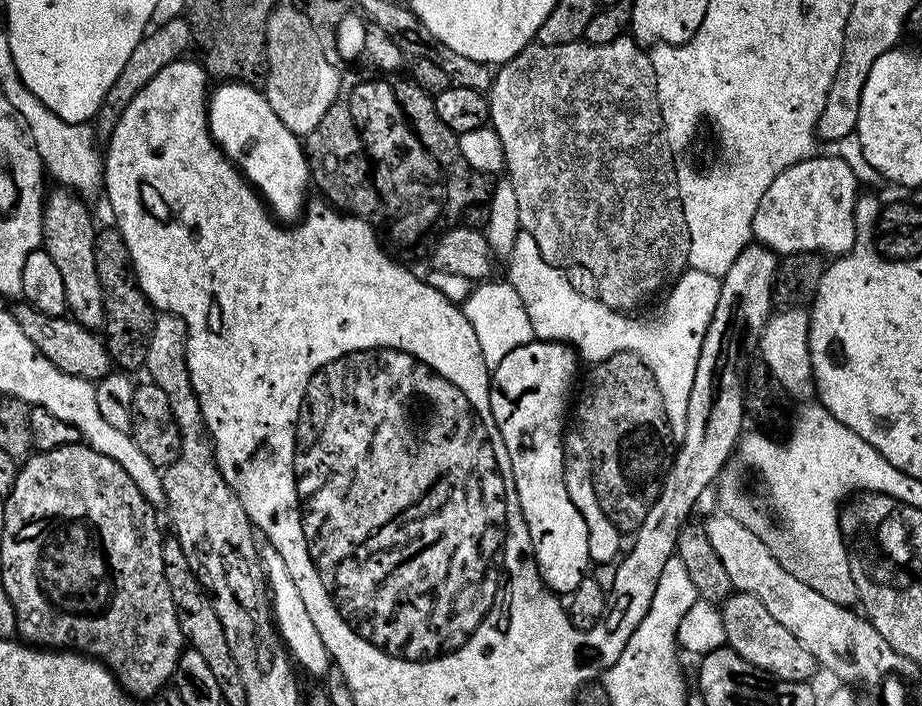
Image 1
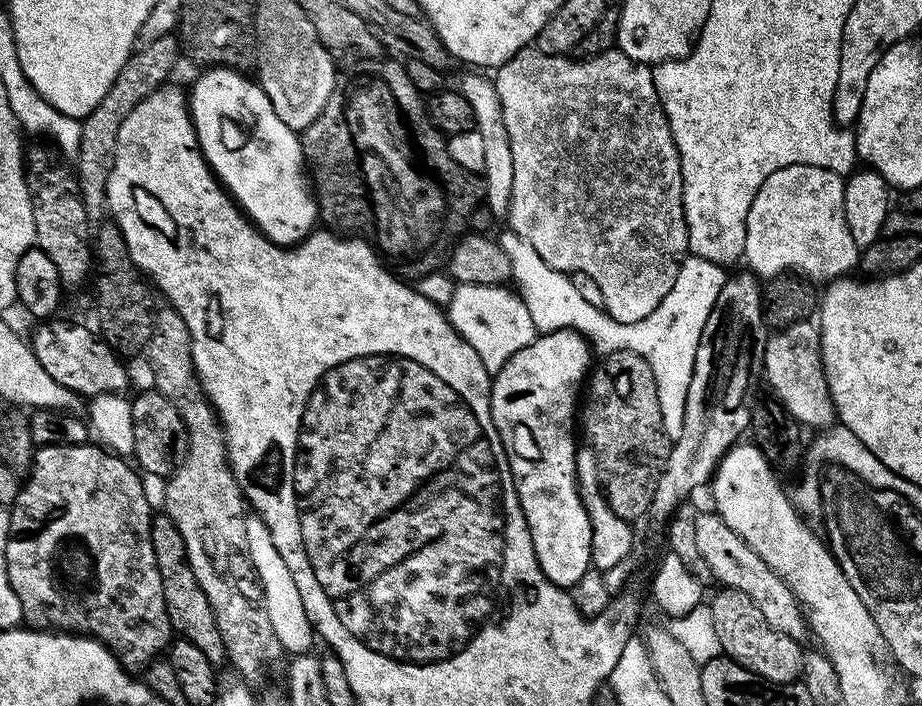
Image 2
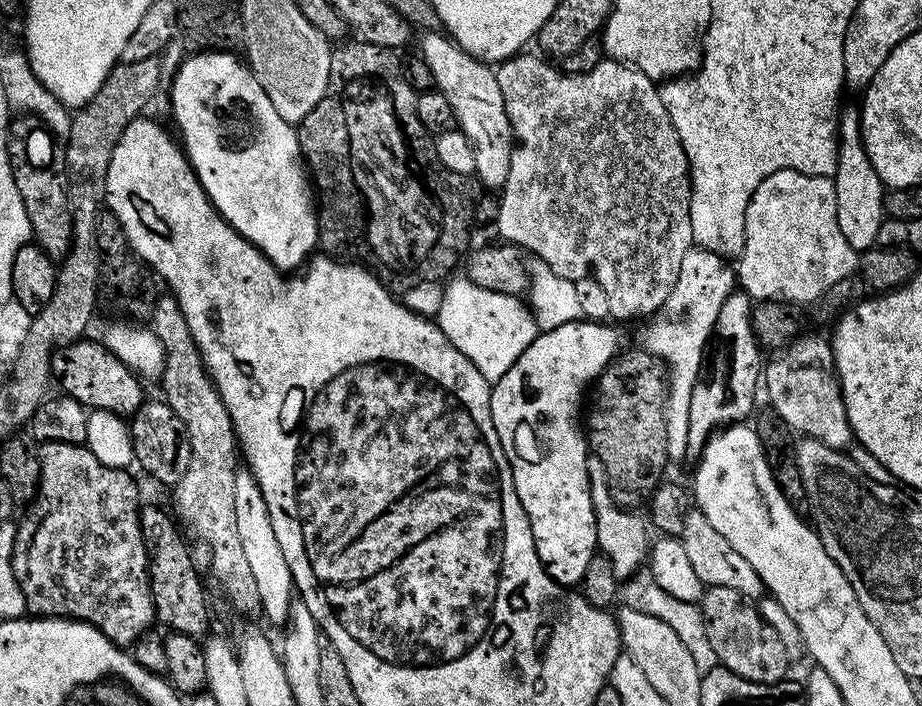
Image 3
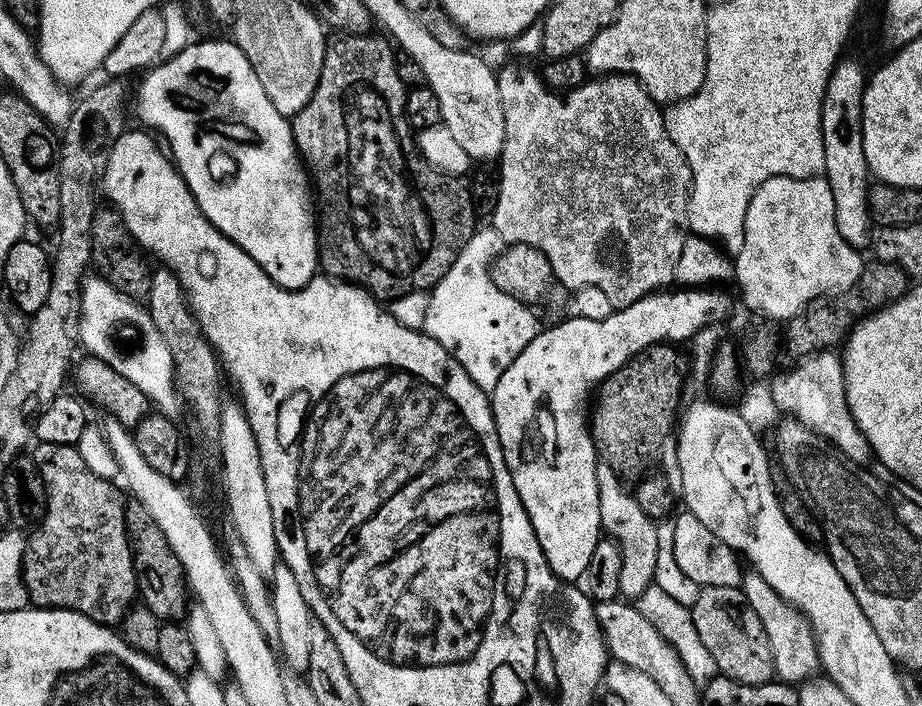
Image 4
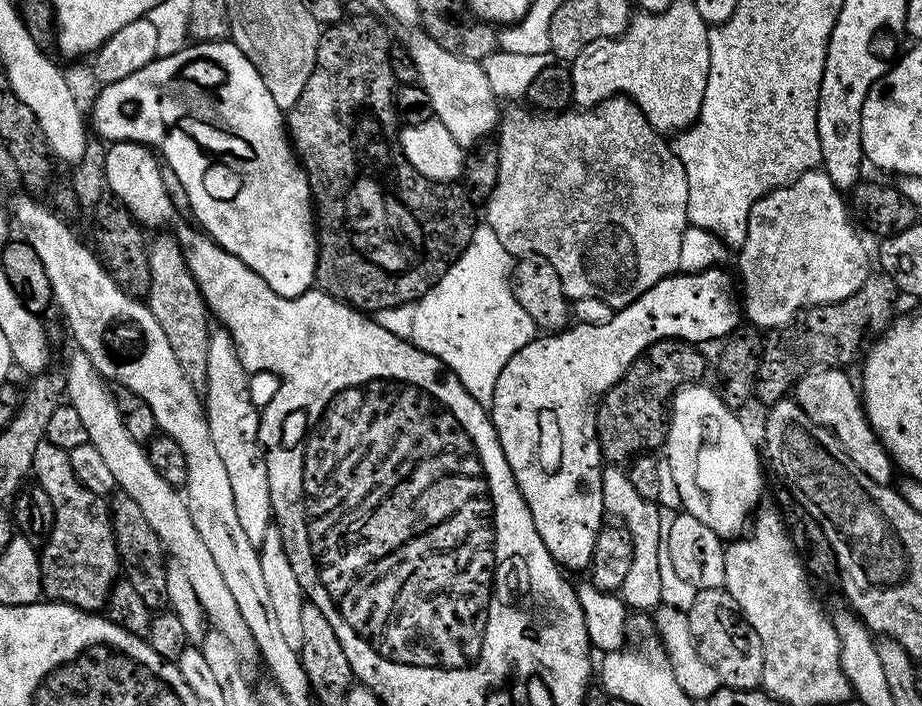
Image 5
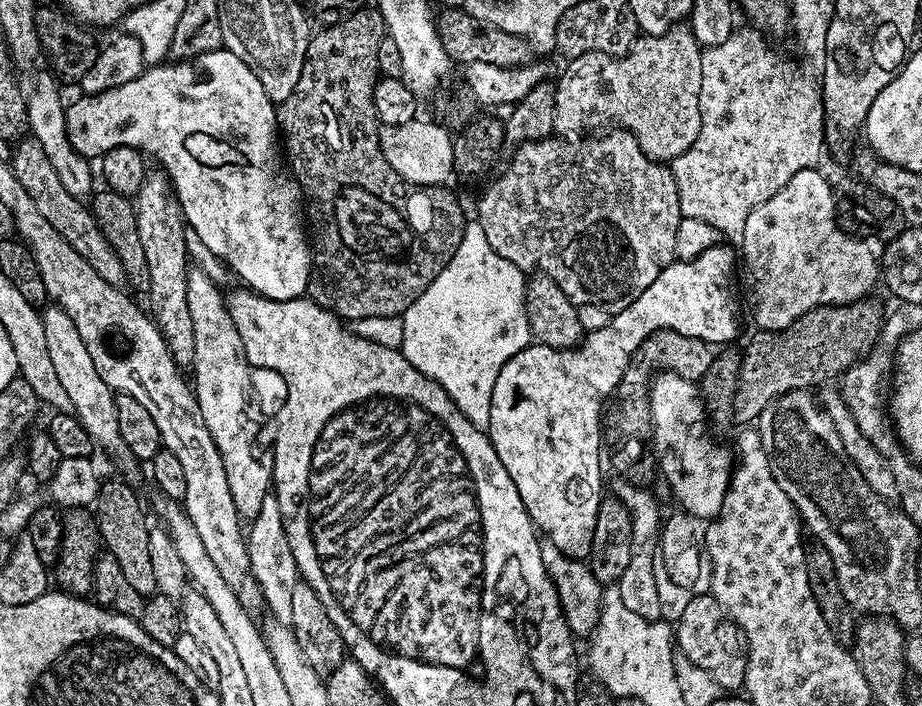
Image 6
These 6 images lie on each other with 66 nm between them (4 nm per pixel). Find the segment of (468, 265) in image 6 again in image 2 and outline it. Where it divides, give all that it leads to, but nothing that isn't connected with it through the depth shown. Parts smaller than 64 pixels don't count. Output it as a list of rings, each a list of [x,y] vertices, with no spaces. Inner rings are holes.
[[[457,285],[453,289],[446,315],[453,328],[474,346],[490,374],[498,372],[508,357],[525,348],[534,339],[532,319],[526,306],[515,292],[503,285],[494,287]]]

